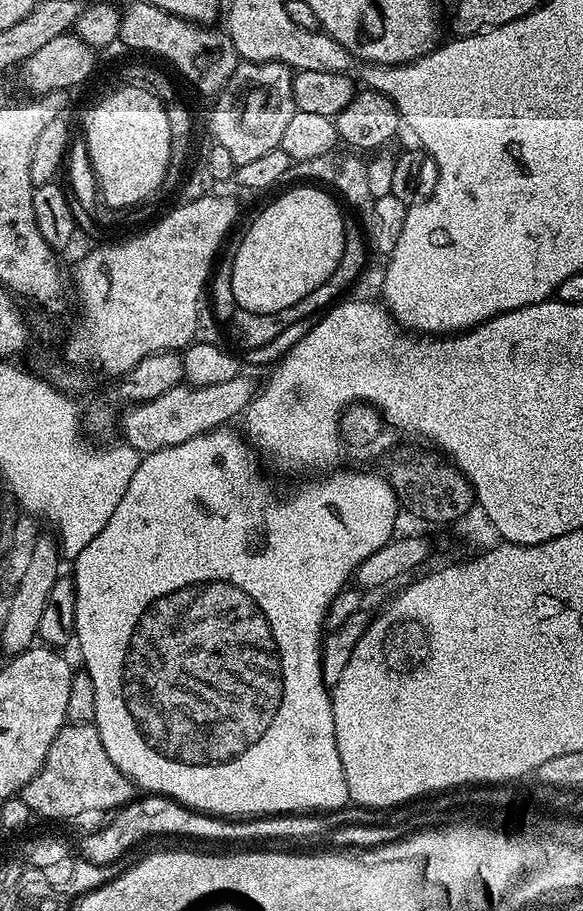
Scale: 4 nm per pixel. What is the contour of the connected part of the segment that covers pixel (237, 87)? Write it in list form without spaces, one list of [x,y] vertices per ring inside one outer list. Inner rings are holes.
[[[276,60],[257,64],[240,62],[224,88],[215,94],[216,105],[212,108],[212,132],[216,135],[214,140],[217,145],[227,149],[237,166],[254,162],[254,158],[262,158],[262,154],[270,154],[270,150],[280,147],[282,133],[286,131],[292,115],[298,111],[292,89],[293,75],[293,69],[286,64],[279,64]]]

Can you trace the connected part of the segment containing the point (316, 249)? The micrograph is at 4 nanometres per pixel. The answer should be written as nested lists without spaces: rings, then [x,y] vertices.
[[[292,186],[289,192],[284,192],[273,204],[268,204],[256,216],[256,221],[248,228],[244,241],[234,248],[234,298],[239,307],[251,312],[270,314],[278,310],[286,310],[306,294],[318,290],[342,259],[344,249],[345,213],[340,213],[341,205],[331,191],[320,186]]]

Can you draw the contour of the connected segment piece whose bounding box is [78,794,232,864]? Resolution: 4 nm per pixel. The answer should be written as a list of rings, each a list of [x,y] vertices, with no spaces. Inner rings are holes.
[[[148,794],[129,801],[119,809],[103,826],[89,831],[88,836],[78,846],[78,852],[92,863],[112,864],[119,861],[134,842],[138,842],[152,834],[168,834],[170,836],[190,836],[206,840],[222,840],[232,842],[232,828],[228,828],[228,818],[213,816],[209,813],[197,812],[185,807],[171,797]]]

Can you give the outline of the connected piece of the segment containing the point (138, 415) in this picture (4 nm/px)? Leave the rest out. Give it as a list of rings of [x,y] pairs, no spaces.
[[[247,374],[230,378],[230,382],[195,386],[185,382],[177,388],[166,390],[166,394],[158,394],[156,398],[131,405],[122,416],[123,439],[128,446],[141,454],[157,452],[166,446],[178,446],[178,442],[186,442],[195,436],[225,427],[232,422],[228,420],[235,416],[237,419],[248,409],[248,403],[256,397],[257,391],[257,381],[252,381]]]

